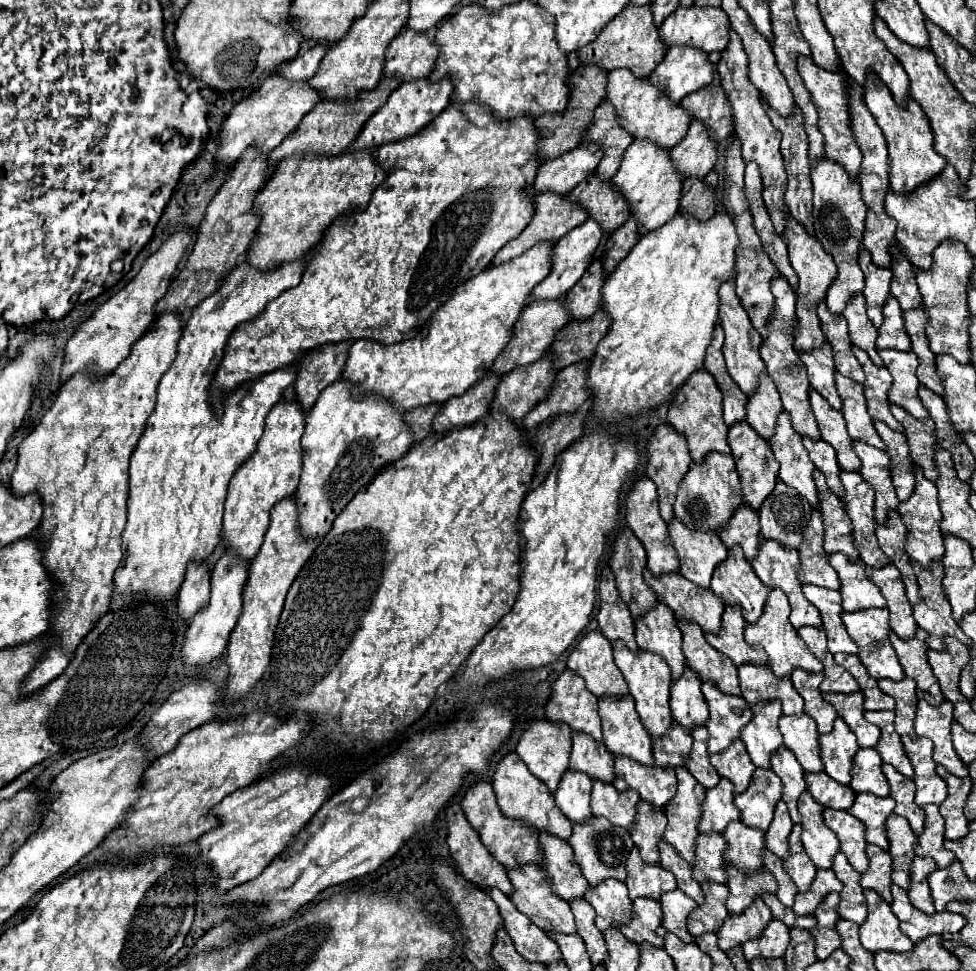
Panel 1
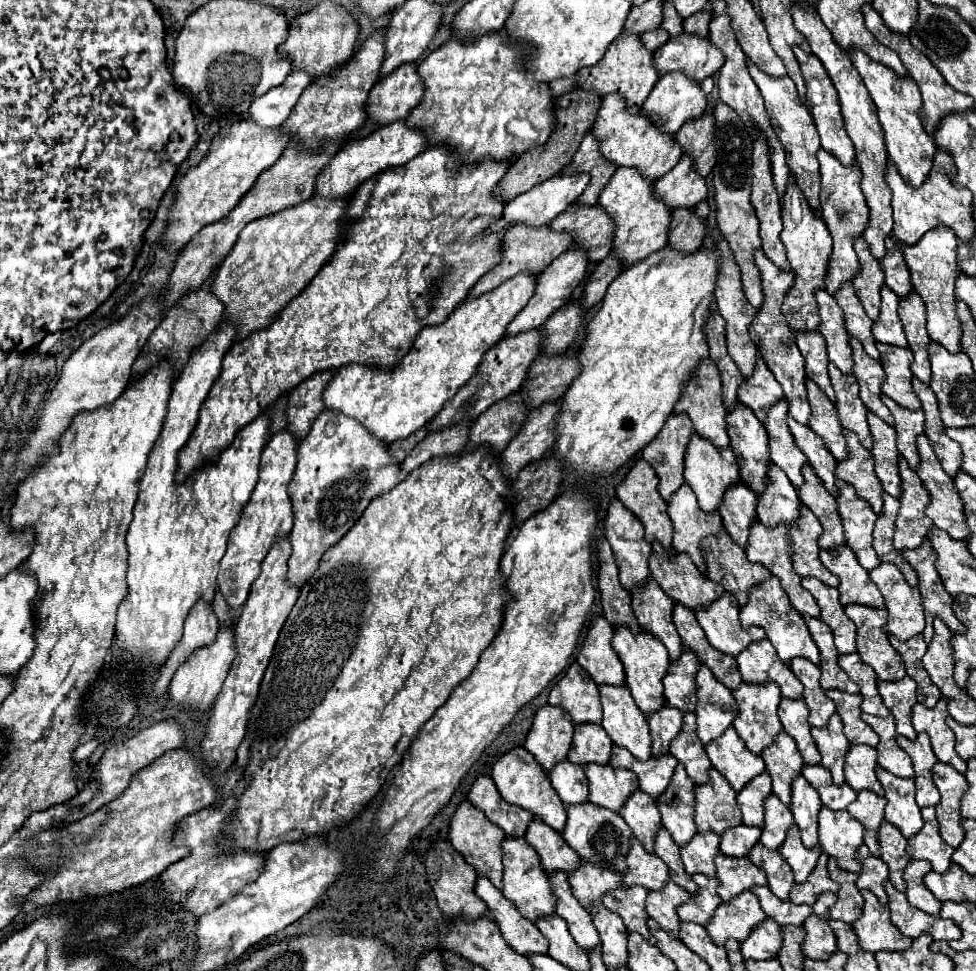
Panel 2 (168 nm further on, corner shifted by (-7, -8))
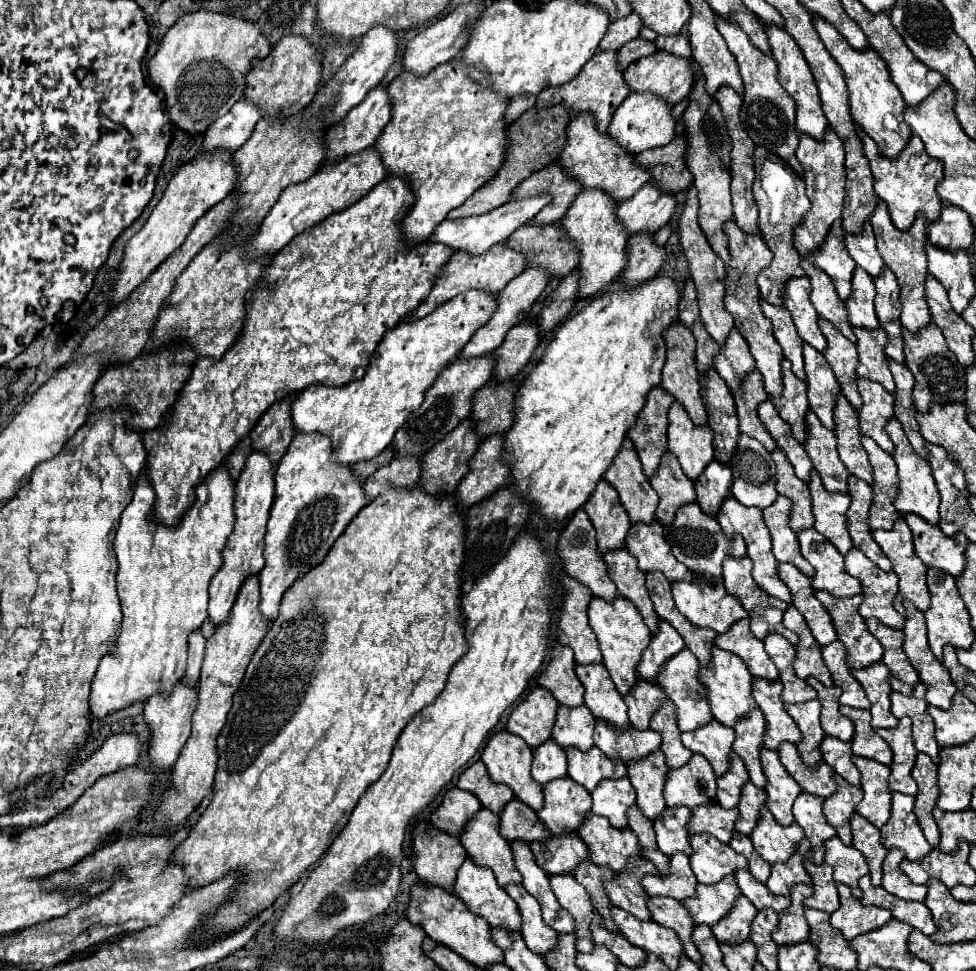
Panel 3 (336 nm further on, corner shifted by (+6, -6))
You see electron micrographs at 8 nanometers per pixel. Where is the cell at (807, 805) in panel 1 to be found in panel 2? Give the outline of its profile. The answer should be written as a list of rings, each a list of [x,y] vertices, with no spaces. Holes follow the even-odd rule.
[[[798,776],[792,784],[792,814],[796,826],[800,828],[802,842],[806,848],[820,848],[818,844],[818,812],[822,810],[822,802],[818,792]]]

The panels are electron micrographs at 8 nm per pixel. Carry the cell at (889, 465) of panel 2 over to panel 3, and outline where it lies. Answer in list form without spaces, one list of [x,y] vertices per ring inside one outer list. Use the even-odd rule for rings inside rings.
[[[837,394],[837,406],[833,408],[833,420],[837,422],[833,432],[837,438],[837,452],[839,452],[841,462],[847,466],[851,474],[857,474],[857,478],[871,484],[873,470],[869,466],[865,448],[861,446],[861,440],[859,440],[861,430],[857,424],[857,412],[853,406],[849,406],[847,398],[841,394]]]

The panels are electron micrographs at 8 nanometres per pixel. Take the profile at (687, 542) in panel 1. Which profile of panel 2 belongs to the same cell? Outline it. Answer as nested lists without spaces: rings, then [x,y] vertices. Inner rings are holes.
[[[684,484],[668,504],[668,516],[674,524],[674,550],[688,554],[696,568],[706,574],[706,554],[702,540],[722,534],[720,514],[706,514],[698,508],[694,492]]]

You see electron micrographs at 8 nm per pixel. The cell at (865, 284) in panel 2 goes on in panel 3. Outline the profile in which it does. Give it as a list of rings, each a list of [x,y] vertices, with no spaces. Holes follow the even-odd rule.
[[[835,220],[835,224],[829,228],[825,242],[821,244],[821,250],[817,250],[817,254],[809,254],[807,260],[829,274],[829,278],[833,280],[835,290],[837,290],[841,300],[849,298],[855,262],[849,258],[847,250],[843,248],[841,220]]]

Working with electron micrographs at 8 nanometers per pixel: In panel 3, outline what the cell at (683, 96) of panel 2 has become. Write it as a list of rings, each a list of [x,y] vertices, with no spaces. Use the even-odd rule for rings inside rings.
[[[631,92],[625,98],[625,102],[617,108],[617,112],[613,114],[613,120],[609,124],[609,134],[619,146],[623,146],[623,150],[627,150],[631,156],[635,156],[649,148],[667,146],[675,136],[675,124],[677,124],[677,120],[671,116],[671,108],[667,106],[665,100],[661,100],[649,92],[645,92],[645,94]]]

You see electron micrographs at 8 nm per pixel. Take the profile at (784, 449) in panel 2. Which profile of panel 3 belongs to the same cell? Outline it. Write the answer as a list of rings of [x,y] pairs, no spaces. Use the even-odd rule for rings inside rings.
[[[757,370],[749,372],[747,378],[743,378],[743,384],[739,386],[739,390],[733,392],[733,398],[735,398],[739,430],[749,434],[751,438],[759,440],[767,450],[773,450],[773,446],[777,446],[777,444],[773,442],[773,438],[769,436],[769,432],[765,430],[761,420],[757,420],[757,404],[769,398],[761,384],[761,374]]]

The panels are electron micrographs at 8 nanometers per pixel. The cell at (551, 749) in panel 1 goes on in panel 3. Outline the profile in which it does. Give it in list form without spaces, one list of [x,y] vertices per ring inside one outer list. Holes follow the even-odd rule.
[[[535,686],[511,712],[507,730],[521,736],[531,748],[547,742],[551,738],[551,728],[555,724],[557,700],[543,686]]]

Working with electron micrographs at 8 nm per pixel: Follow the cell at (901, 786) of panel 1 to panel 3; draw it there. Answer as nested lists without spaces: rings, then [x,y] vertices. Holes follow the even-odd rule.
[[[853,756],[853,764],[861,772],[863,790],[863,798],[857,804],[857,814],[881,828],[891,816],[891,788],[887,784],[889,766],[861,756]]]

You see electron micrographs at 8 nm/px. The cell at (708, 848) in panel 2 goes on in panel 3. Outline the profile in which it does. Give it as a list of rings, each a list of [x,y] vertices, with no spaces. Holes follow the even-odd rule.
[[[667,806],[661,816],[657,816],[655,832],[657,832],[657,846],[663,854],[671,856],[673,852],[683,852],[691,856],[689,846],[689,832],[687,822],[691,818],[691,810],[687,806]]]

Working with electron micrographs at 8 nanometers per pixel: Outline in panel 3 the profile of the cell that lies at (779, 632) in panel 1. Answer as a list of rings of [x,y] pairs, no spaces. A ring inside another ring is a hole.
[[[733,556],[725,558],[725,562],[723,562],[723,582],[725,582],[729,594],[737,596],[737,598],[741,600],[743,608],[749,612],[751,632],[753,632],[755,638],[763,640],[769,632],[777,632],[777,634],[781,634],[783,638],[787,638],[793,646],[797,644],[797,634],[793,634],[791,630],[787,630],[787,628],[781,624],[783,614],[785,614],[785,610],[787,610],[789,604],[783,602],[783,600],[779,600],[779,598],[773,598],[773,596],[765,594],[765,590],[761,590],[761,588],[757,586],[757,582],[755,582],[753,576],[751,576],[751,558],[749,558],[749,556],[745,556],[745,558],[733,558]]]

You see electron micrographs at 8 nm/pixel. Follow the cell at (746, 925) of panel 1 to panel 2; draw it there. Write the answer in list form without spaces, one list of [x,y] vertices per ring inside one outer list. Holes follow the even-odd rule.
[[[746,890],[734,900],[722,902],[706,930],[718,946],[724,946],[726,940],[746,940],[762,920],[766,920],[766,914],[762,912],[758,898]]]

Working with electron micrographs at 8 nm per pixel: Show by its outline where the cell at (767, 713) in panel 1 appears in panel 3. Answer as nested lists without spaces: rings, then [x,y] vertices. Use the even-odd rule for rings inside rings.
[[[713,646],[711,662],[707,666],[699,666],[697,678],[707,690],[707,702],[711,706],[713,718],[719,720],[721,724],[733,726],[739,718],[745,718],[747,712],[755,708],[755,700],[751,696],[751,680],[753,680],[753,676],[749,674],[745,662],[741,662],[741,658],[737,658],[735,654]]]

